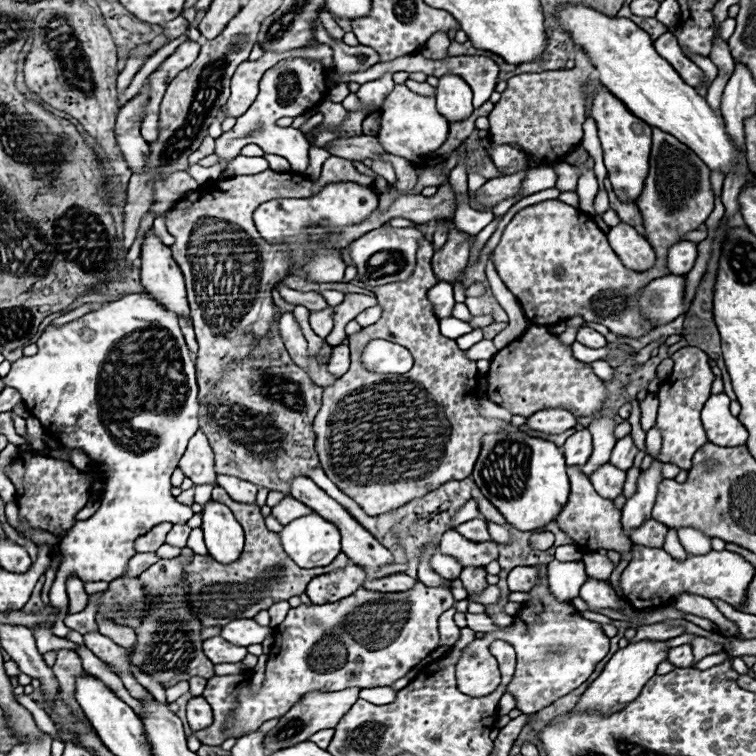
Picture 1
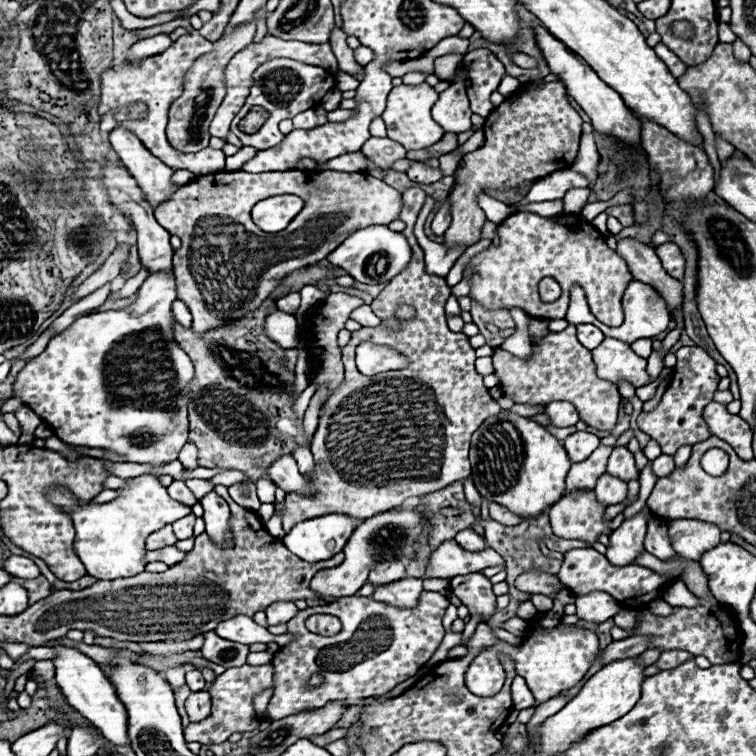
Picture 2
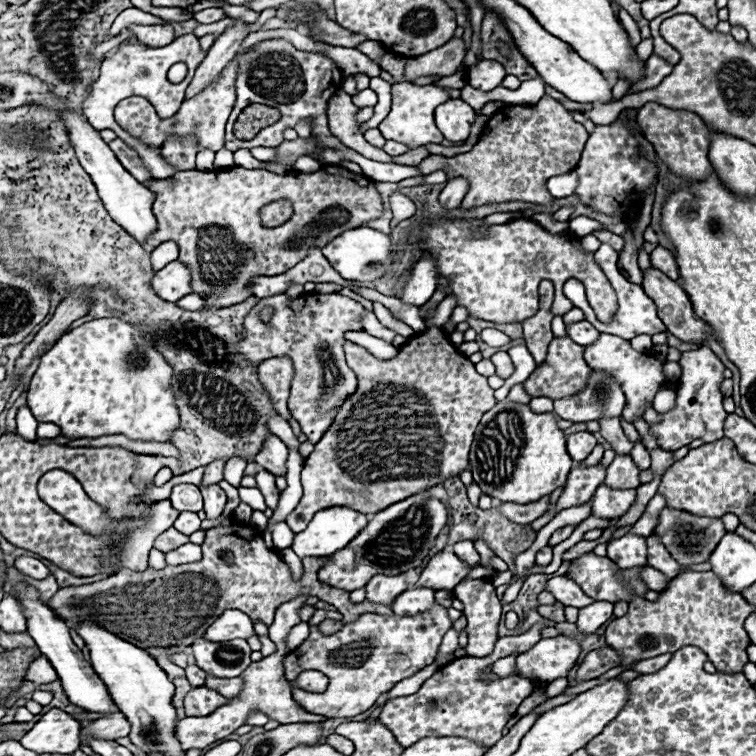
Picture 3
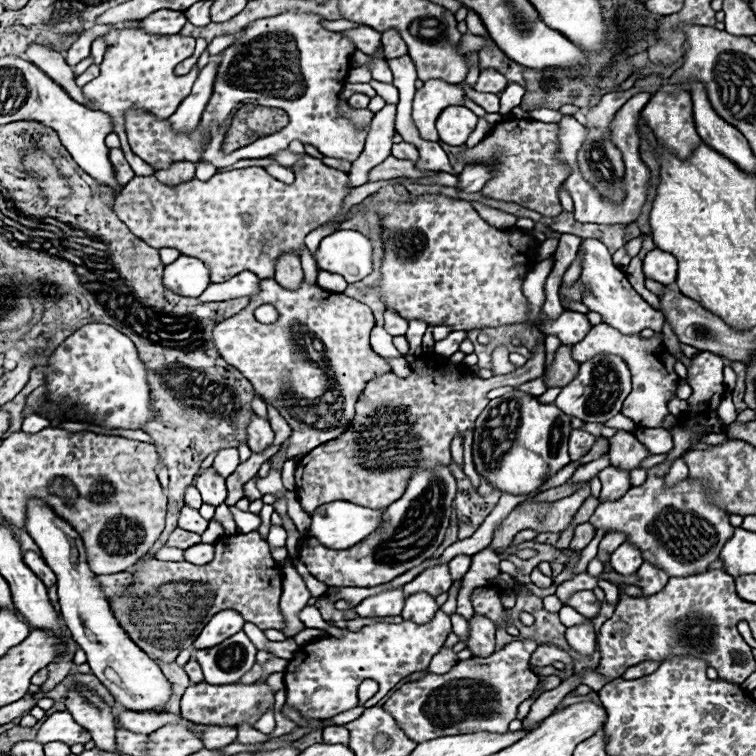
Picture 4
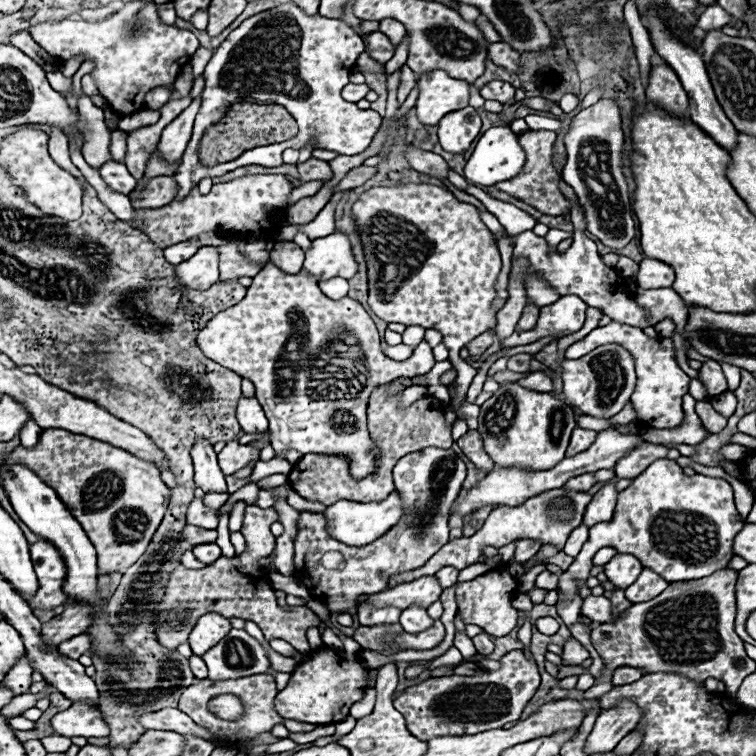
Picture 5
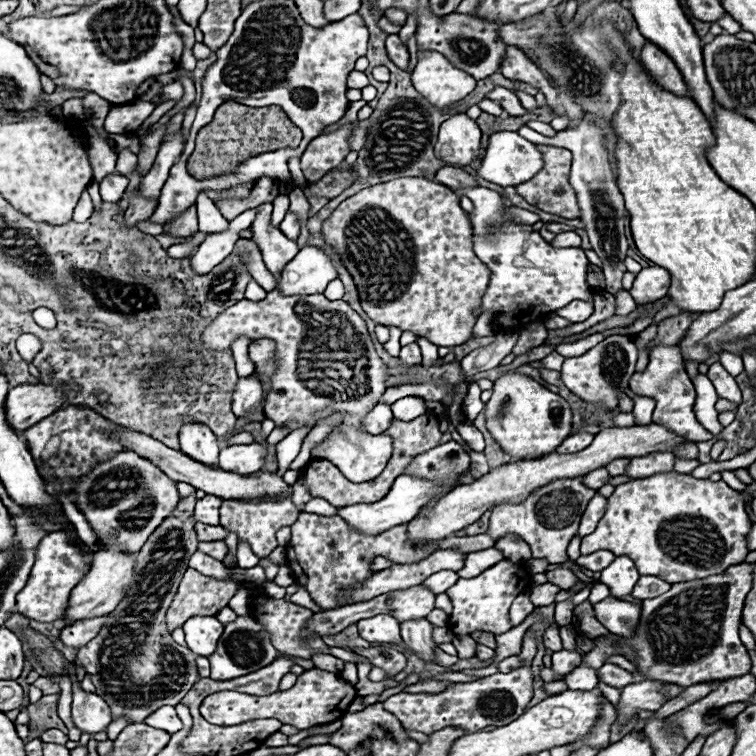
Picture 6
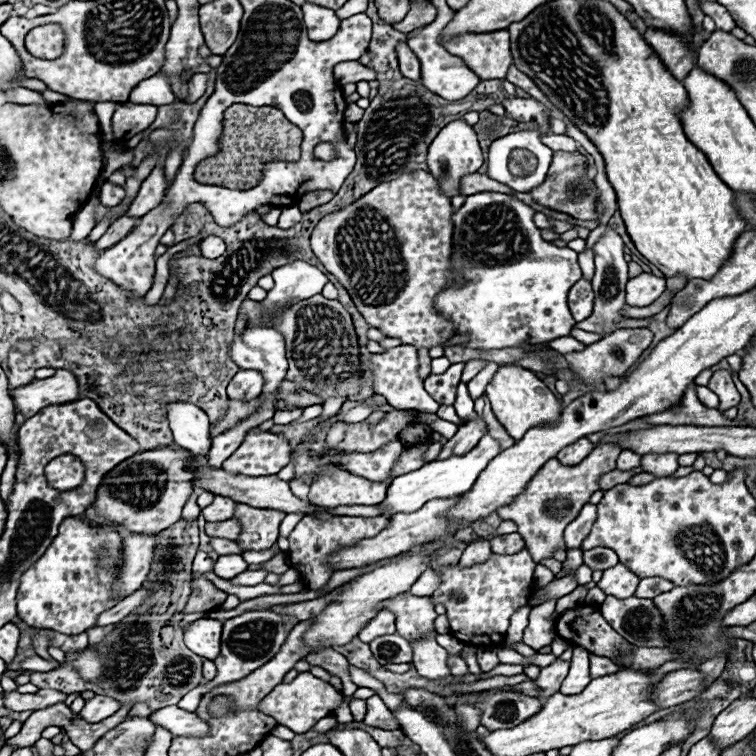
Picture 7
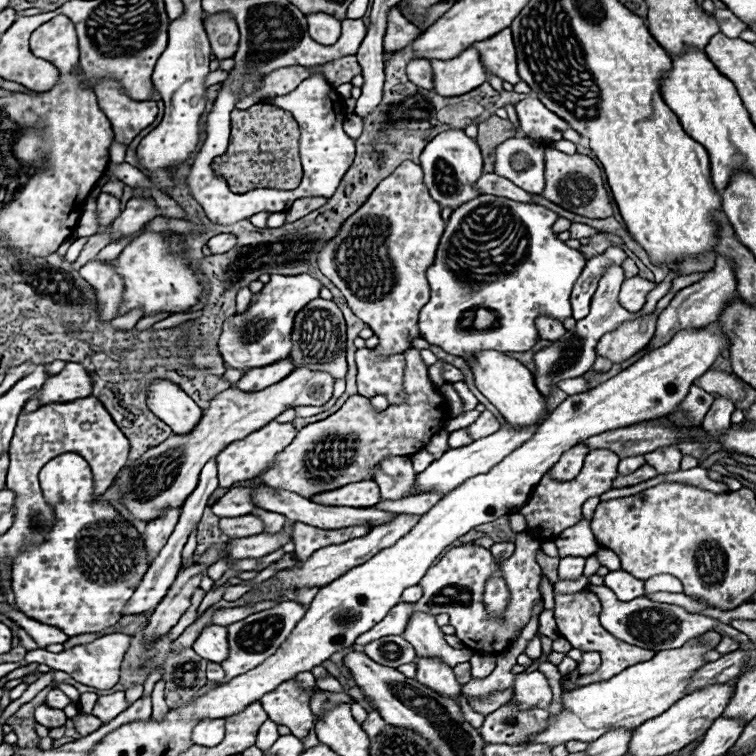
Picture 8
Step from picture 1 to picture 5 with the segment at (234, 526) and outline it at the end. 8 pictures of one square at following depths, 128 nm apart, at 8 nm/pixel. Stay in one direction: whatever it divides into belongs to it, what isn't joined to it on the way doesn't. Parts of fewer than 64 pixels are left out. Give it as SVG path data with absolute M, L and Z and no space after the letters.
M200 440L192 448L192 460L194 460L194 482L198 488L204 490L204 494L226 492L226 480L224 480L226 476L218 466L216 452L212 450L210 444L206 444L206 440Z

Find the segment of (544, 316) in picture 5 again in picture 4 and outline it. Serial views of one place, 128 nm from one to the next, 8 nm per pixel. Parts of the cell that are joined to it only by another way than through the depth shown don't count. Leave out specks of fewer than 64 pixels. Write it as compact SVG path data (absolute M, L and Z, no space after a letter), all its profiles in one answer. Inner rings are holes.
M581 248L579 249L575 260L572 262L570 267L567 269L565 272L563 279L562 279L562 285L563 286L571 286L576 282L576 280L579 279L582 266L581 266L581 257L582 257L582 250ZM566 310L554 322L546 322L540 326L540 330L544 334L556 334L562 340L562 344L568 344L568 346L584 340L584 336L588 334L590 328L592 328L592 324L588 322L588 318L574 310Z

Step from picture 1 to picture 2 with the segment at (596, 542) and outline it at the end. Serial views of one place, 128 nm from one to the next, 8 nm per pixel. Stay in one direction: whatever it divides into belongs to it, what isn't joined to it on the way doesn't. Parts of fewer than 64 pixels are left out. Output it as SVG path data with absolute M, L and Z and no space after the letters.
M576 490L564 496L550 508L550 524L556 536L598 542L600 534L612 534L610 520L604 520L606 506L602 506L592 490Z

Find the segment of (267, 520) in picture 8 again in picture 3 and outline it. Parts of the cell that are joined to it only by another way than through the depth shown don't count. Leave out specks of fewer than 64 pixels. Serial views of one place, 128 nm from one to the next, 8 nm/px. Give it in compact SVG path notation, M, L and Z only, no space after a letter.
M236 522L230 526L220 524L206 530L206 542L202 542L200 546L202 560L198 562L166 566L164 570L148 568L144 572L118 572L100 582L66 586L60 588L46 602L46 606L52 608L52 612L70 626L94 622L144 650L172 650L190 646L194 640L202 638L206 628L228 608L242 610L244 614L252 616L252 620L272 624L276 608L302 594L316 596L336 606L344 614L343 623L356 620L356 616L364 612L395 615L390 608L368 600L352 604L348 592L320 584L316 572L326 562L326 558L304 558L302 578L294 580L288 564L282 560L280 554L274 554L266 548L262 532L254 526Z

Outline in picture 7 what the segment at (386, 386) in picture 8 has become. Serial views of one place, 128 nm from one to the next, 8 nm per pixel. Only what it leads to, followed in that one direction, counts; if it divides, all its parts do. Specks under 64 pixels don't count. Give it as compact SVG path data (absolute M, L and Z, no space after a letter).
M398 346L390 348L384 354L374 354L370 360L370 366L374 368L374 392L388 398L388 404L396 408L414 408L420 412L436 414L440 404L424 390L422 380L418 376L418 350L414 346Z

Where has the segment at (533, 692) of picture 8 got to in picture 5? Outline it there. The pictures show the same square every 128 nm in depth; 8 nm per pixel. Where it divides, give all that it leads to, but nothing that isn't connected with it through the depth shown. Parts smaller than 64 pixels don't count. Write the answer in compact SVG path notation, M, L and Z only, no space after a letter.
M568 638L564 644L564 654L562 654L562 662L564 664L582 664L586 658L590 658L590 652L576 640L576 638Z

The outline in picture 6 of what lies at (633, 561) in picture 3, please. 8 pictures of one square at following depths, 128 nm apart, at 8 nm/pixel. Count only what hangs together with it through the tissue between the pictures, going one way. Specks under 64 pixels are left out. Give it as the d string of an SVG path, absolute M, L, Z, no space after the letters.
M616 556L616 560L602 570L600 582L610 588L612 596L628 596L632 592L632 584L638 580L636 564L628 556Z

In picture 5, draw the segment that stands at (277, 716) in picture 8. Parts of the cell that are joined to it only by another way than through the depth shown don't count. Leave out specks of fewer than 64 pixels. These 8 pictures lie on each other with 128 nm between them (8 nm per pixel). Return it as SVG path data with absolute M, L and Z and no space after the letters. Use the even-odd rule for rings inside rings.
M322 646L306 654L306 658L296 666L290 676L290 682L284 690L278 692L274 708L282 718L308 722L308 724L332 724L348 716L348 710L354 702L362 700L370 686L370 672L380 668L366 668L364 662L354 656L348 658L344 650L334 646ZM224 694L224 696L214 698L214 700L208 704L208 708L210 708L210 712L216 712L218 718L234 720L234 718L240 716L240 712L242 712L242 702L240 702L236 696Z

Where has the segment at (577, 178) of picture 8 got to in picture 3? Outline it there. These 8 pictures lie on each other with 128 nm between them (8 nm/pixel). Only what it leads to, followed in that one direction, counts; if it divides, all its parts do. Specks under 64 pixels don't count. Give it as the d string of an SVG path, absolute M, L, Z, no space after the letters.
M542 96L542 100L532 106L500 108L488 120L478 144L470 152L456 154L454 158L430 155L417 168L422 175L444 170L448 180L466 178L470 188L460 204L464 212L488 202L522 200L534 204L552 204L554 198L546 190L548 178L576 168L586 138L588 132L572 118L570 110L566 110L552 96Z

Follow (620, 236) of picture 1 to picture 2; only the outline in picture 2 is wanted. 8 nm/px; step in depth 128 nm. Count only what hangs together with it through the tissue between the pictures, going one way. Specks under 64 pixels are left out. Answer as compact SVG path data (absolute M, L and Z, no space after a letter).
M622 238L618 240L616 254L628 264L634 280L652 284L654 288L660 288L660 294L668 300L670 310L680 306L682 302L682 282L672 280L664 268L660 258L656 256L656 250L650 244L638 242L634 238Z

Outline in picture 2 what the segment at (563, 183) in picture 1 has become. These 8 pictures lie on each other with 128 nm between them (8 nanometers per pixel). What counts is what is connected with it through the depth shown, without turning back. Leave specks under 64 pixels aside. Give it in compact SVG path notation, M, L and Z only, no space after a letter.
M570 188L564 194L564 214L580 214L590 192L590 188Z

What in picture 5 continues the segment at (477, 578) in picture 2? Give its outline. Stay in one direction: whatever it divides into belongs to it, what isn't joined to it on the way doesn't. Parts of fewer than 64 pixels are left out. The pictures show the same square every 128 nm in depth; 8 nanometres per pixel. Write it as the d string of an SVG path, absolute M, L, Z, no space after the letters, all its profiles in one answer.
M480 632L478 636L474 636L472 642L474 642L478 654L482 654L482 656L488 656L494 650L494 642L490 640L490 636L486 632Z

